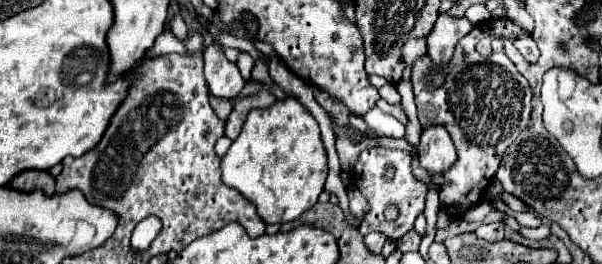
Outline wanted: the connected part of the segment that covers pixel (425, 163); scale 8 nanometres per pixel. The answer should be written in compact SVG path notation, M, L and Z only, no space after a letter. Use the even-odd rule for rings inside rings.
M443 126L423 128L419 142L419 162L425 170L443 174L455 162L455 146Z

